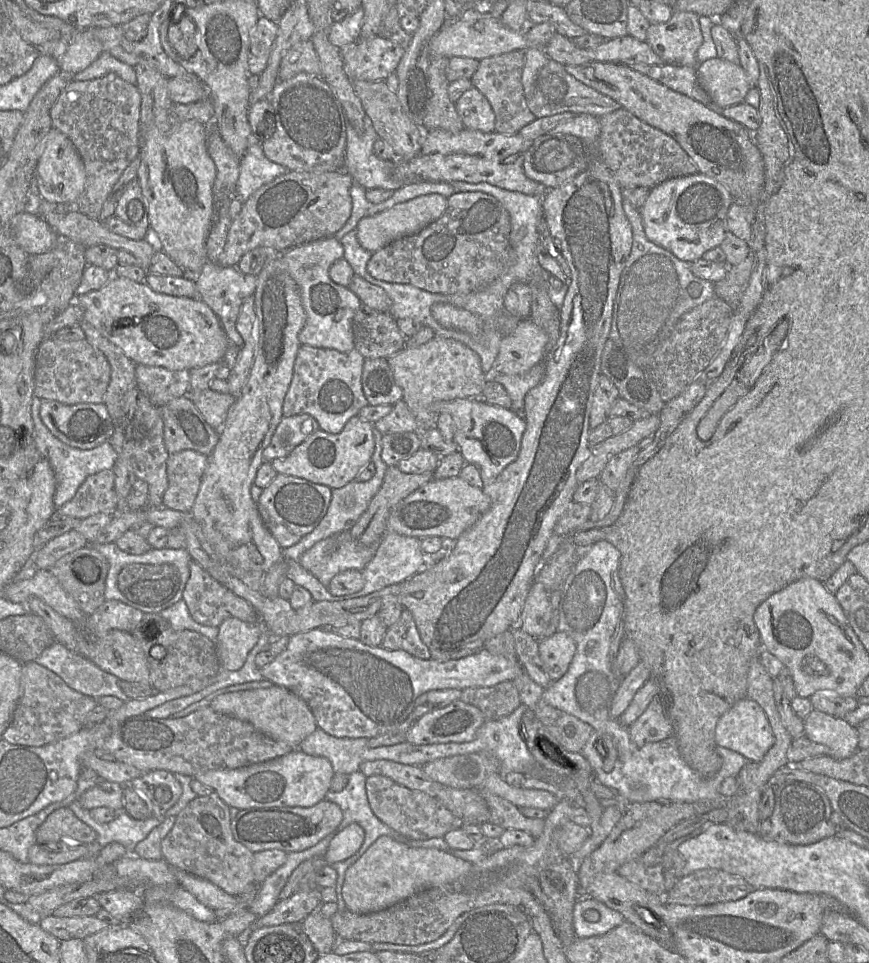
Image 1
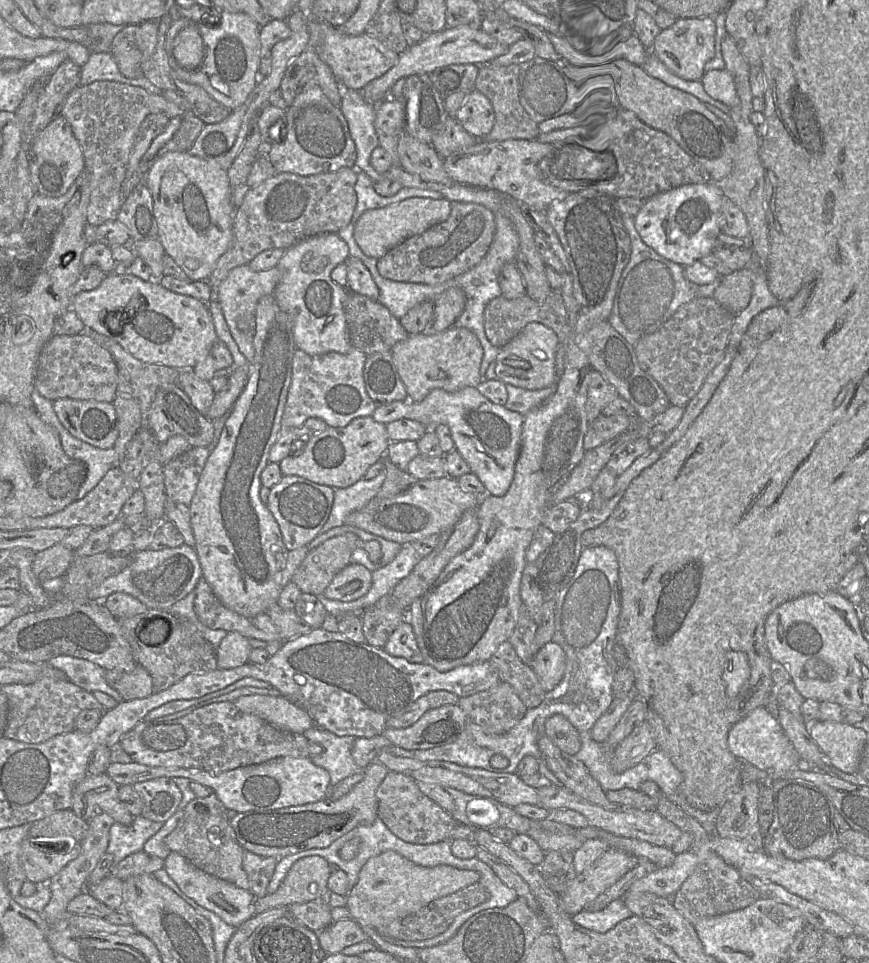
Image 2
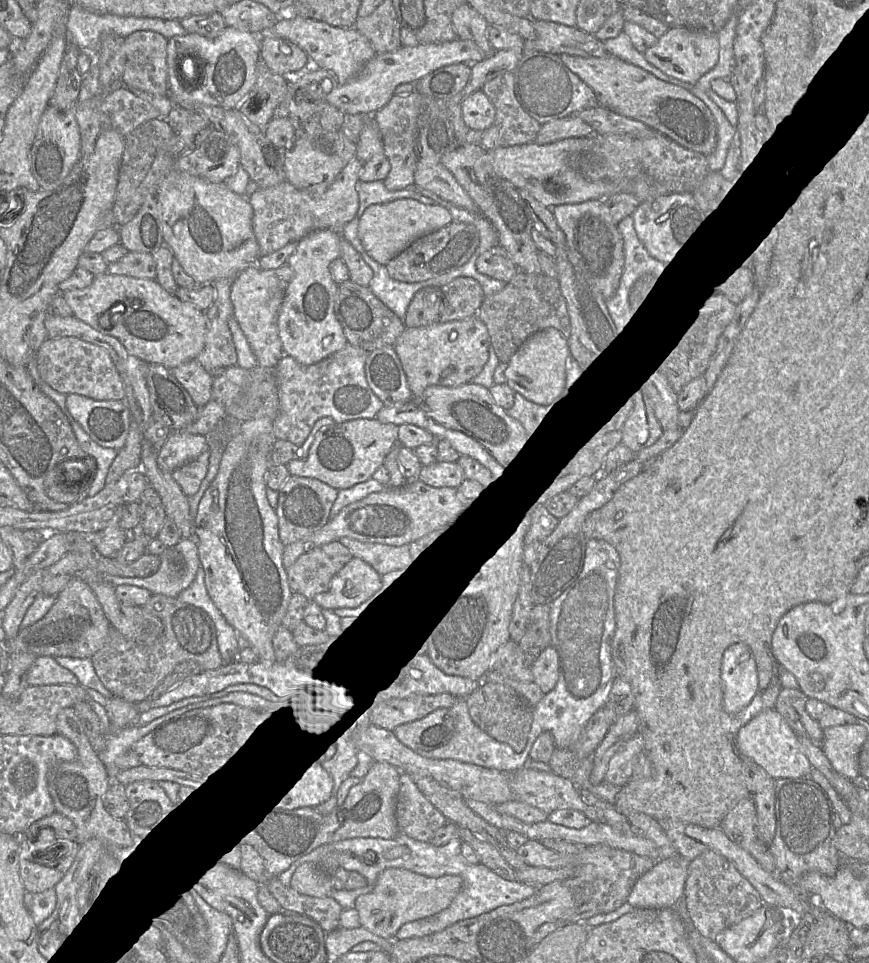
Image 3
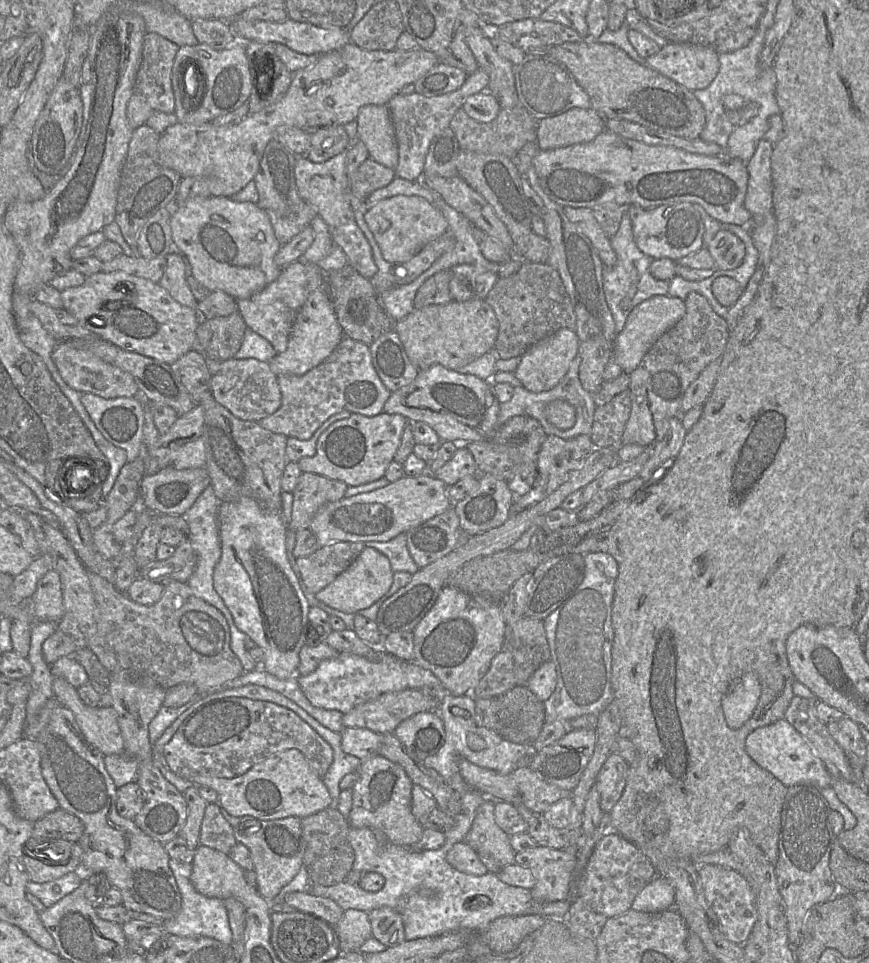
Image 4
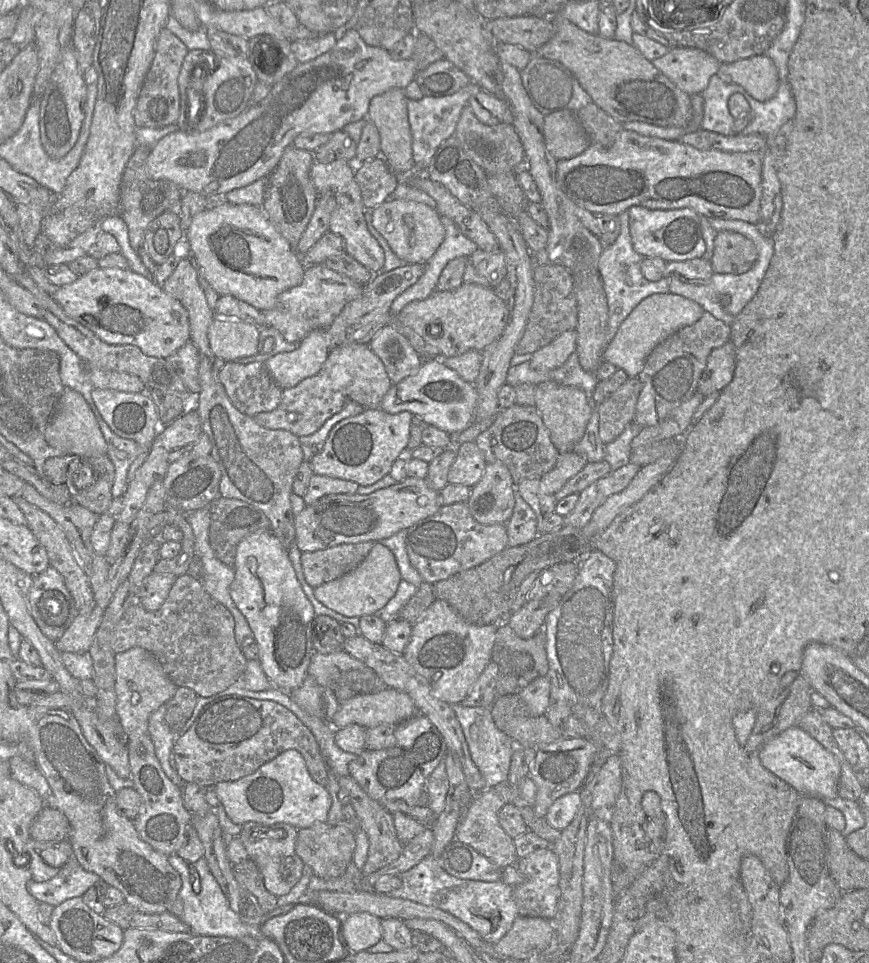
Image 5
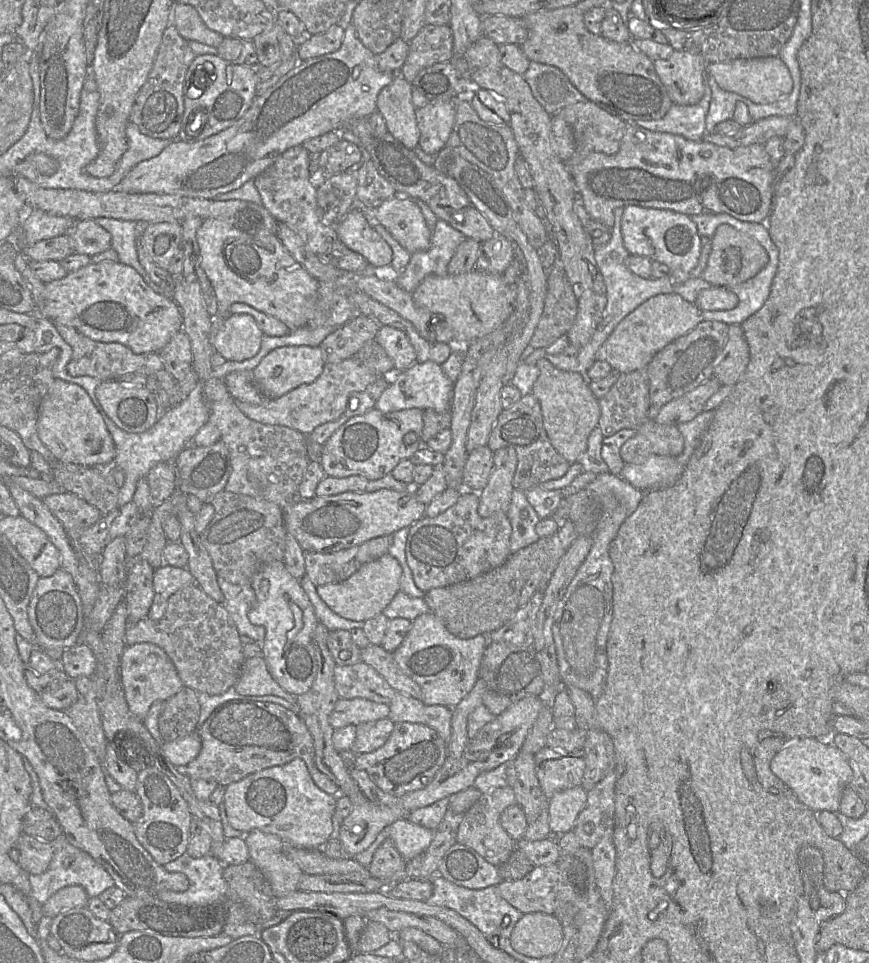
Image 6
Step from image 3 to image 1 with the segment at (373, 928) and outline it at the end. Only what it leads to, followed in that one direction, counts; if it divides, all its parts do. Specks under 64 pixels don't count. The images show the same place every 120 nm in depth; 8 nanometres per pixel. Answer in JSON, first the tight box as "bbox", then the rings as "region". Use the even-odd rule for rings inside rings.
{"bbox":[342,836,472,914],"region":[[[390,836],[378,837],[361,857],[346,871],[342,897],[346,908],[357,914],[369,914],[385,910],[421,891],[453,882],[472,867],[472,863],[436,848],[411,847]]]}

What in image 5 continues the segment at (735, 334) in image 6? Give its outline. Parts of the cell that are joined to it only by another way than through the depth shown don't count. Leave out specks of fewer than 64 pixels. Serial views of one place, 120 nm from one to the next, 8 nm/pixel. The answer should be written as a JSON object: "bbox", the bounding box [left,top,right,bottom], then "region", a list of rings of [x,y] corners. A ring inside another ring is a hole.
{"bbox":[696,340,735,396],"region":[[[728,340],[723,346],[714,349],[708,356],[696,392],[704,396],[708,396],[713,392],[720,392],[731,382],[735,366],[735,346]]]}

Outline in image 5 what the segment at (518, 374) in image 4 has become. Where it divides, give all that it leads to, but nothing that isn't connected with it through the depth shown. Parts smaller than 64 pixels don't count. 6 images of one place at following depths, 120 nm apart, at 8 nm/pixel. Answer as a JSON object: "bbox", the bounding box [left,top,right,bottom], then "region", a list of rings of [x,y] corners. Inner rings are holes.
{"bbox":[530,330,576,371],"region":[[[576,330],[563,332],[532,354],[530,367],[536,371],[549,371],[560,367],[576,351],[576,339]]]}

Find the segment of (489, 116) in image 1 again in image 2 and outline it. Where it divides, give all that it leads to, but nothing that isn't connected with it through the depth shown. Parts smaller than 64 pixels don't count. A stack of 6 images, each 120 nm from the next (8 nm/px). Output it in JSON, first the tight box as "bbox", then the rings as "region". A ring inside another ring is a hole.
{"bbox":[455,88,495,139],"region":[[[474,88],[468,93],[455,118],[469,134],[482,139],[491,131],[495,113],[490,100]]]}

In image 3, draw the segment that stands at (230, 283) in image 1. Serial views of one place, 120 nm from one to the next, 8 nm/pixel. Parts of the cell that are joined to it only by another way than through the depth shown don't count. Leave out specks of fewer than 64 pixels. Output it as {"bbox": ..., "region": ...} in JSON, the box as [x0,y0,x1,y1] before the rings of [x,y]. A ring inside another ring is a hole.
{"bbox":[230,264,294,368],"region":[[[287,264],[268,270],[254,265],[240,272],[232,280],[230,298],[233,317],[246,336],[259,366],[276,368],[283,355],[286,355],[279,335],[278,318],[287,287],[293,277],[294,271]]]}

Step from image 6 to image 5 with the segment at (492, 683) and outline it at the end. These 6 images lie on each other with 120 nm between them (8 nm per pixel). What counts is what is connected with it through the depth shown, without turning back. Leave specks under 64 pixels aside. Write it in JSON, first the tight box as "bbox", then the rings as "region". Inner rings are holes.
{"bbox":[491,621,549,697],"region":[[[505,621],[498,624],[491,660],[497,664],[499,670],[497,697],[519,693],[533,680],[548,675],[549,663],[543,629],[531,638],[523,639],[517,636]]]}

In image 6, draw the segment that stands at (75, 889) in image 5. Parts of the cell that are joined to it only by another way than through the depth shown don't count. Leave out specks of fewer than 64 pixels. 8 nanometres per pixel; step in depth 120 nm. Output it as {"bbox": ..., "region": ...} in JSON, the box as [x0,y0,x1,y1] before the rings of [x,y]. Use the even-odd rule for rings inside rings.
{"bbox":[29,833,115,905],"region":[[[62,833],[51,842],[53,856],[47,870],[41,874],[29,874],[31,897],[44,905],[58,890],[72,885],[85,889],[89,898],[100,896],[106,889],[115,886],[110,874],[99,865],[89,854],[71,845]]]}

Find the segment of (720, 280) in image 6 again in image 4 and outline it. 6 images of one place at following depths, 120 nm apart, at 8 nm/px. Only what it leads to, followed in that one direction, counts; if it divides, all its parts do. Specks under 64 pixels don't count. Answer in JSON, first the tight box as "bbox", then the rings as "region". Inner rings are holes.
{"bbox":[706,228,745,270],"region":[[[723,228],[715,234],[706,248],[718,270],[737,268],[745,256],[745,245],[742,240]]]}

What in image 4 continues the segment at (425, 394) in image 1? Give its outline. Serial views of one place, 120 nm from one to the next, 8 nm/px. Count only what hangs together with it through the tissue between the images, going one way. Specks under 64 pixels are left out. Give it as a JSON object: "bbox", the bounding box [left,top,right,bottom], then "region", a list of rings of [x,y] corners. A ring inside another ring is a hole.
{"bbox":[395,299,498,371],"region":[[[481,299],[451,301],[447,304],[415,309],[396,322],[395,330],[410,361],[419,371],[432,365],[442,365],[456,371],[494,348],[498,326],[492,307],[485,299]]]}

